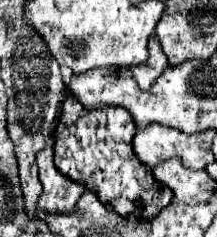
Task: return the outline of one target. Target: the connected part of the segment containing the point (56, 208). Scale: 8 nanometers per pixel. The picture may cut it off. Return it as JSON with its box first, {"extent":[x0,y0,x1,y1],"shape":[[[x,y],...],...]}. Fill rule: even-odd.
{"extent":[37,146,85,214],"shape":[[[45,146],[37,154],[39,178],[43,184],[43,194],[39,196],[37,210],[49,214],[67,214],[77,210],[77,200],[85,194],[85,186],[63,176],[53,164],[53,148]]]}

